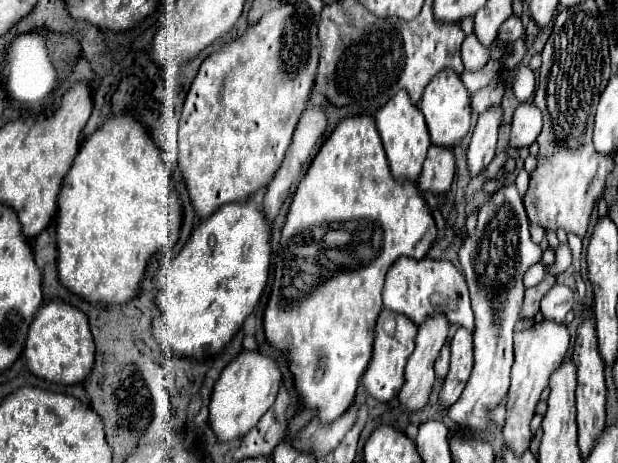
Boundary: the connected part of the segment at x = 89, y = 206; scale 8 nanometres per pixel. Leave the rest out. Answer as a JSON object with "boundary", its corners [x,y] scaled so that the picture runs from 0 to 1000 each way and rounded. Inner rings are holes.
{"boundary":[[[207,246],[178,255],[129,315],[110,367],[94,428],[91,536],[94,600],[117,635],[155,657],[204,657],[220,644],[239,562],[288,518],[294,454],[288,423],[275,406],[275,367],[259,341],[259,320],[239,294],[230,263]]]}

